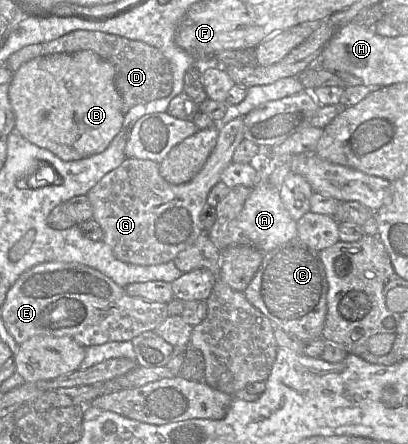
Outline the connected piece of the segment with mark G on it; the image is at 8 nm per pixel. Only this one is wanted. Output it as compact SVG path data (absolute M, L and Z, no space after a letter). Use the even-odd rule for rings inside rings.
M242 117L220 125L216 145L200 171L192 180L179 185L167 182L159 172L159 163L152 160L126 158L120 166L107 173L86 195L93 207L93 219L103 229L103 241L111 247L114 255L130 264L155 265L173 261L178 253L192 245L204 232L200 216L207 206L208 194L220 181L224 169L233 162L234 151L243 140Z

